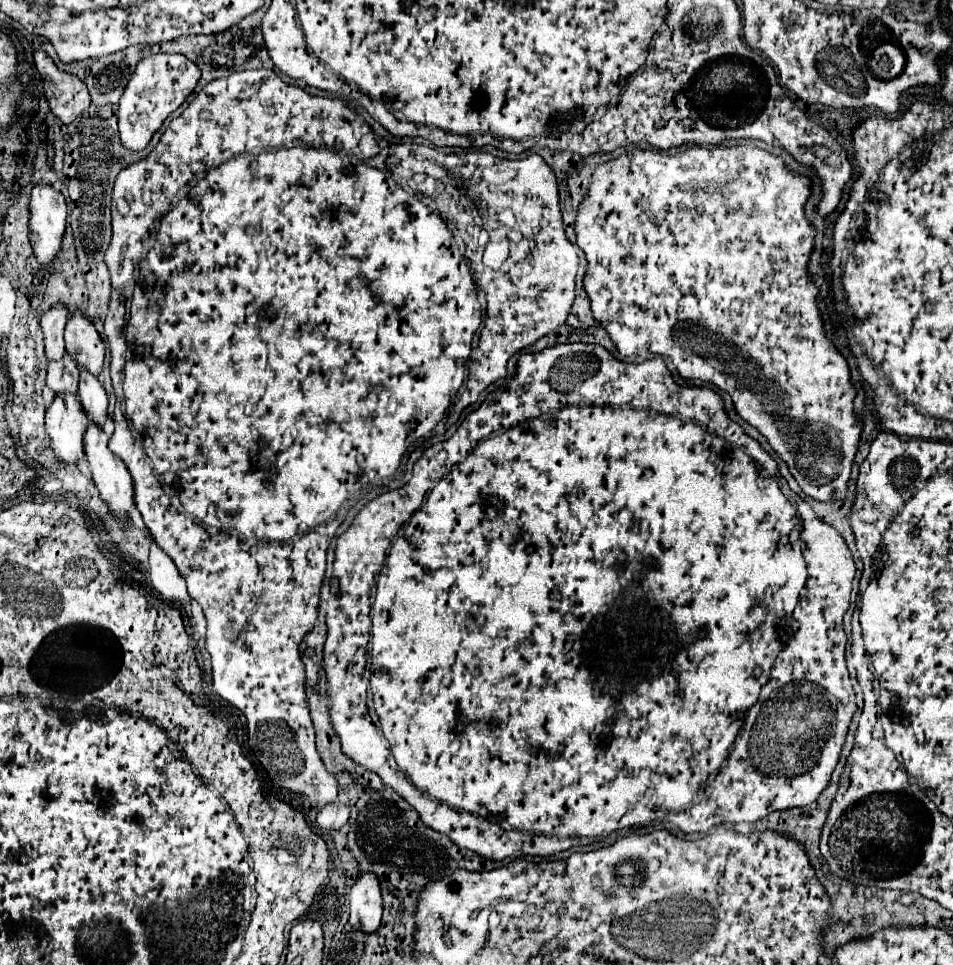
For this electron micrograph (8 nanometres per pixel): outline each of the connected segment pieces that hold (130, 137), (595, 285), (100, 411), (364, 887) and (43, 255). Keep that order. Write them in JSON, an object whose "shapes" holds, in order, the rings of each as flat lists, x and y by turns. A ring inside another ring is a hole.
{"shapes":[[[155,54,141,60,119,102,117,116,121,144,131,152,141,152,151,142,153,134,161,128,163,120,195,90,199,78,201,70,183,54]],[[693,146,677,156,667,156,651,150,633,150,617,160,599,164,595,168,589,192,581,202,575,232,577,244,585,252,589,270,585,276,585,290,591,298,593,316,607,328,617,350,625,358,649,358,649,356,669,356,677,366,679,374,689,380,707,380,729,392,737,414,755,426,773,446,781,460,787,462,789,472,799,482,801,490,819,502,843,502,847,498,847,482,851,474,851,464,857,452,857,442,861,434,861,424,853,418,853,396,849,366,845,358,835,350,835,346,825,338,821,314,815,304,817,286,807,278,807,260,813,250,813,226,805,220,803,208,809,198,809,180,801,176,791,176,783,160,767,150,755,146,717,146,699,148]],[[81,372,77,394,83,404,83,410,93,420,93,424,103,426,107,420,107,394,105,394,101,382,93,380,93,376,85,376,85,372]],[[359,874,355,886,349,892,349,908,351,918,349,926,363,936,371,936,381,926,381,890,377,884,377,876,373,874]],[[35,186,31,192,31,246,39,264,51,264,61,248,65,234,67,206,61,192,51,186]]]}

